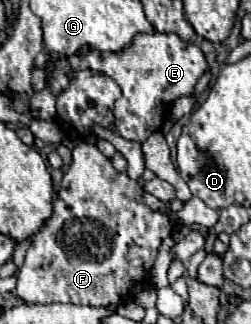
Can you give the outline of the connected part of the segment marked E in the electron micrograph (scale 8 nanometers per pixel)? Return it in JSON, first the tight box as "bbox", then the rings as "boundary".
{"bbox":[52,33,208,141],"boundary":[[[140,33],[134,37],[132,45],[126,47],[120,53],[96,53],[88,51],[84,55],[74,55],[68,59],[62,59],[52,69],[52,91],[60,93],[68,87],[68,71],[72,69],[94,69],[108,77],[112,77],[120,89],[122,97],[114,105],[114,117],[116,117],[116,133],[130,141],[146,141],[154,131],[162,129],[164,117],[168,115],[168,109],[178,97],[190,95],[194,91],[196,81],[204,75],[208,69],[206,57],[202,49],[196,43],[186,43],[174,33]]]}

